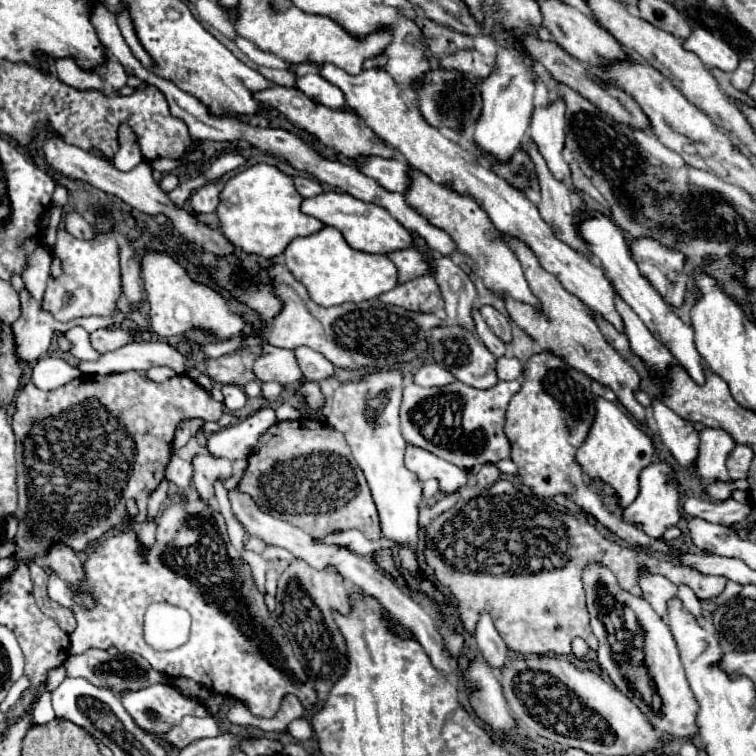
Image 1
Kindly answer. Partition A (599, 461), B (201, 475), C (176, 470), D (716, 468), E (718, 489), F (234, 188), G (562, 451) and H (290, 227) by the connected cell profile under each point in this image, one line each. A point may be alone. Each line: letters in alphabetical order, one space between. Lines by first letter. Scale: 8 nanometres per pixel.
A
B
C
D
E
F H
G

